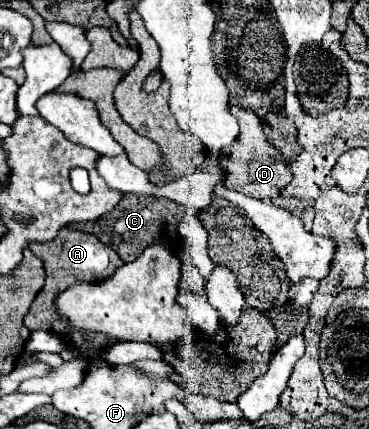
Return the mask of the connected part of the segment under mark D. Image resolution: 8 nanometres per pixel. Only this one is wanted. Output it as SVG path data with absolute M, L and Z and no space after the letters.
M232 107L232 115L240 123L240 135L238 139L230 145L230 153L222 153L220 165L226 171L224 187L244 193L254 199L274 199L280 195L280 191L290 183L292 171L290 171L290 161L284 159L284 155L272 147L262 131L262 121L258 119L256 113L240 107Z

